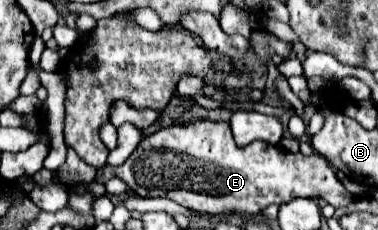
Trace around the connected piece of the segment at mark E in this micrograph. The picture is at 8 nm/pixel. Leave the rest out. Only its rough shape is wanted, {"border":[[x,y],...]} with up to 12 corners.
{"border":[[230,124],[144,136],[98,184],[200,214],[352,196],[320,156],[240,148]]}

